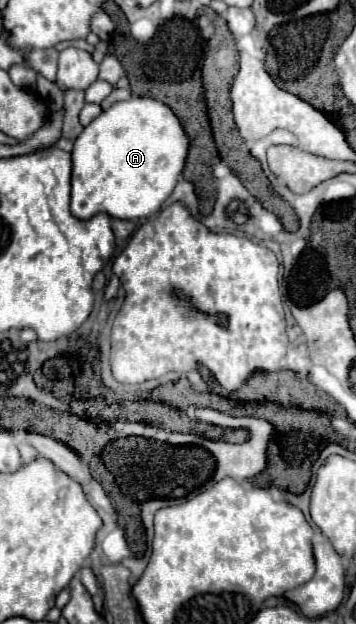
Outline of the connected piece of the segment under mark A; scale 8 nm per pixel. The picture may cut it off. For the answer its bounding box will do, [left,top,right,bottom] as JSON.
[72,96,188,220]

